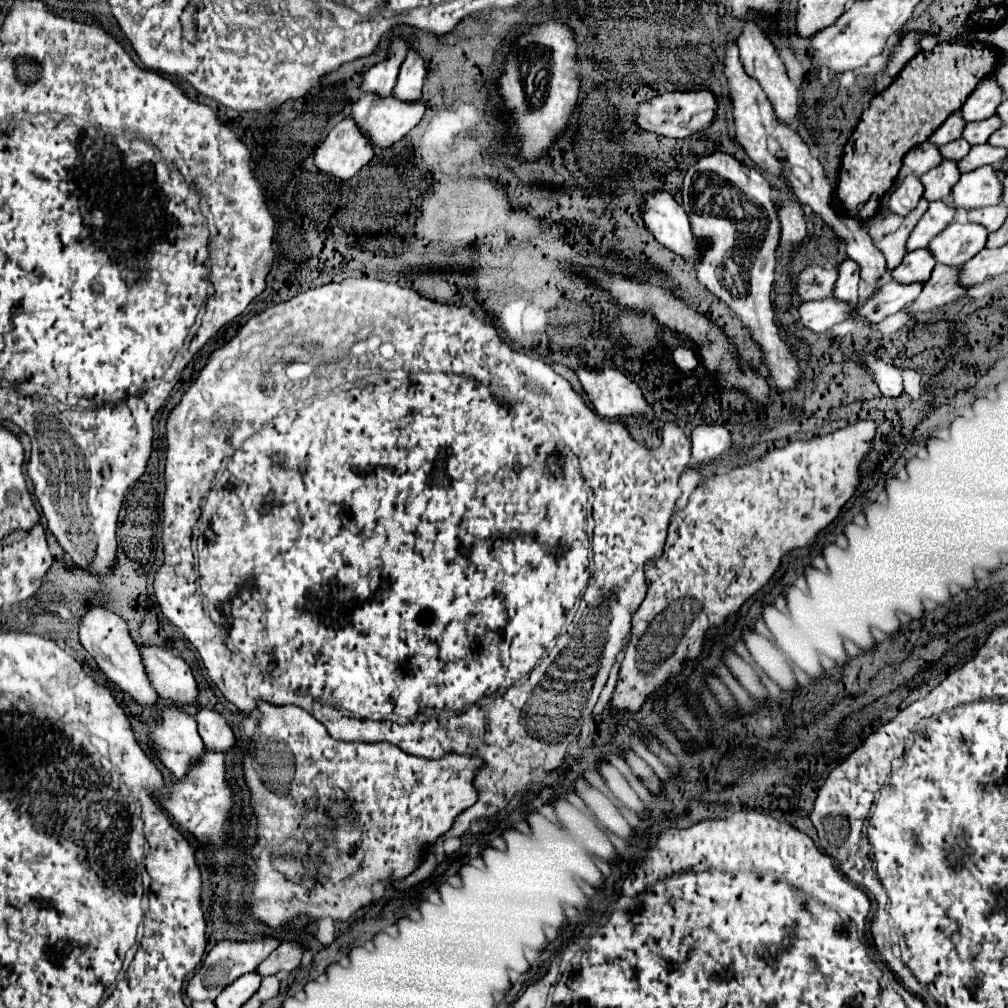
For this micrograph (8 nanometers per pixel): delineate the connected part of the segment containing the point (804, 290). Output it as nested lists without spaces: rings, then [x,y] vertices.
[[[809,266],[799,274],[795,290],[803,300],[825,300],[833,294],[837,276],[839,272],[835,268],[823,270],[819,266]]]

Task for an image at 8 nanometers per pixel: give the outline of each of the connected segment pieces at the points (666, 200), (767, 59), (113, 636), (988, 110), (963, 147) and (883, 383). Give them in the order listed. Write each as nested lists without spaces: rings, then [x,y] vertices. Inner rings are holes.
[[[665,190],[651,192],[649,196],[645,196],[643,220],[655,240],[661,242],[673,254],[685,260],[703,258],[705,240],[693,236],[685,210]]]
[[[747,20],[745,28],[743,28],[743,34],[737,40],[737,46],[739,46],[739,56],[741,56],[741,64],[745,68],[745,74],[759,82],[759,86],[763,88],[763,92],[767,94],[767,98],[771,100],[771,106],[773,106],[775,116],[779,120],[783,120],[783,124],[789,124],[793,128],[793,124],[797,122],[797,112],[799,112],[799,90],[789,80],[787,70],[785,70],[785,64],[779,58],[775,46],[767,40],[767,36],[751,20]]]
[[[89,608],[87,614],[81,620],[79,628],[79,640],[83,648],[95,658],[97,666],[103,670],[103,674],[117,684],[123,692],[131,694],[133,700],[145,708],[157,708],[159,704],[159,694],[155,692],[155,686],[151,684],[151,678],[143,666],[143,658],[139,654],[139,648],[129,636],[129,628],[125,620],[105,608]]]
[[[995,74],[985,76],[979,82],[979,88],[975,88],[973,94],[967,98],[967,102],[963,104],[965,122],[985,120],[987,116],[993,116],[997,106],[1003,102],[1003,98],[1005,98],[1005,94],[1003,94],[1003,88],[999,86]]]
[[[953,140],[953,142],[947,142],[947,144],[943,144],[939,150],[941,150],[941,154],[943,154],[943,158],[947,158],[947,160],[955,160],[955,162],[959,162],[961,158],[965,158],[967,154],[969,154],[969,144],[967,144],[967,140]]]
[[[857,352],[853,360],[871,374],[873,382],[879,386],[883,396],[899,396],[903,392],[903,382],[901,382],[901,370],[895,368],[893,364],[883,362],[875,354],[869,352]]]

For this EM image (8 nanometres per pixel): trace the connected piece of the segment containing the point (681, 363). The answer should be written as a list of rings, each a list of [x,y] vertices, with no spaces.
[[[677,346],[673,352],[671,352],[671,358],[675,362],[675,366],[683,372],[687,370],[695,370],[699,366],[699,358],[697,358],[697,352],[695,348],[691,346]]]

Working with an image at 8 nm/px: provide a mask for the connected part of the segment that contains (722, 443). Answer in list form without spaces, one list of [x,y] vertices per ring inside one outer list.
[[[699,426],[691,432],[693,456],[697,462],[715,462],[721,454],[731,450],[731,434],[723,426]]]

